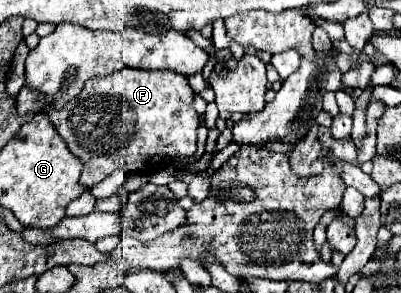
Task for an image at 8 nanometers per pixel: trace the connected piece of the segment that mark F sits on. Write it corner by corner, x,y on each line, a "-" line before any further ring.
124,68
106,78
90,78
84,84
82,92
72,102
68,102
64,110
48,110
46,114
60,138
66,142
68,150
84,162
80,182
92,188
114,170
148,172
150,168
164,164
176,156
194,156
200,118
198,112
192,108
192,96
194,92
188,86
184,74
176,74
170,70
146,72

